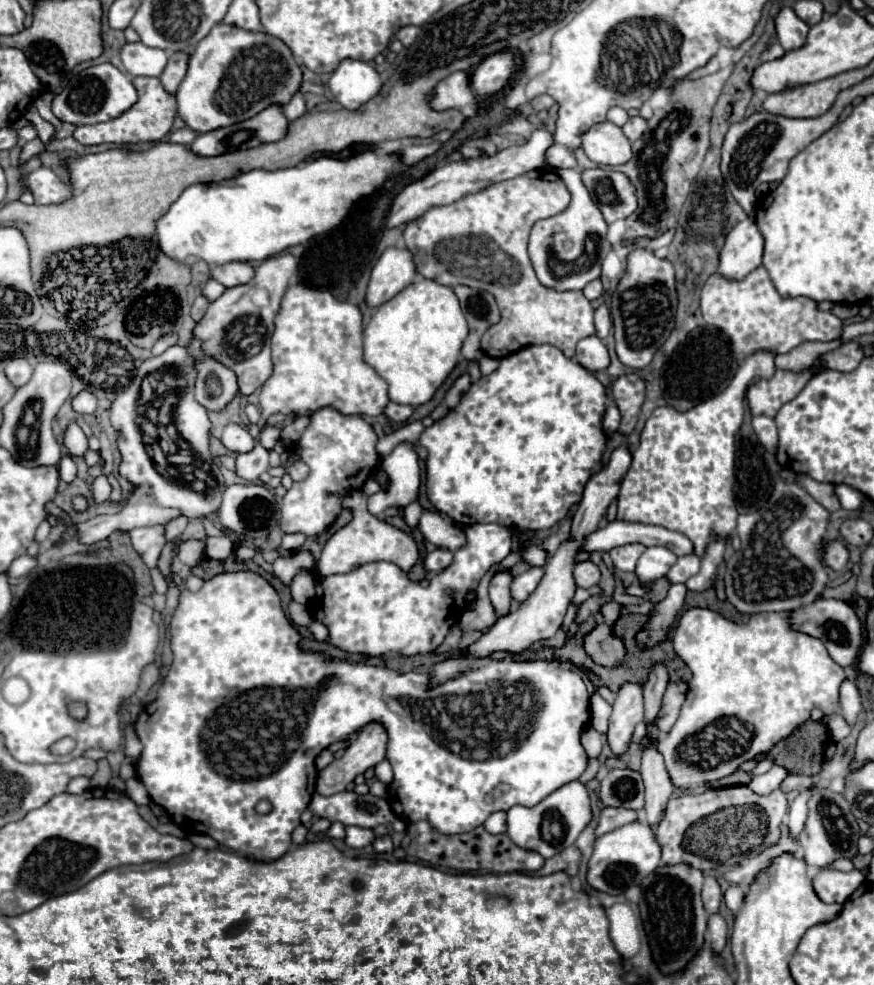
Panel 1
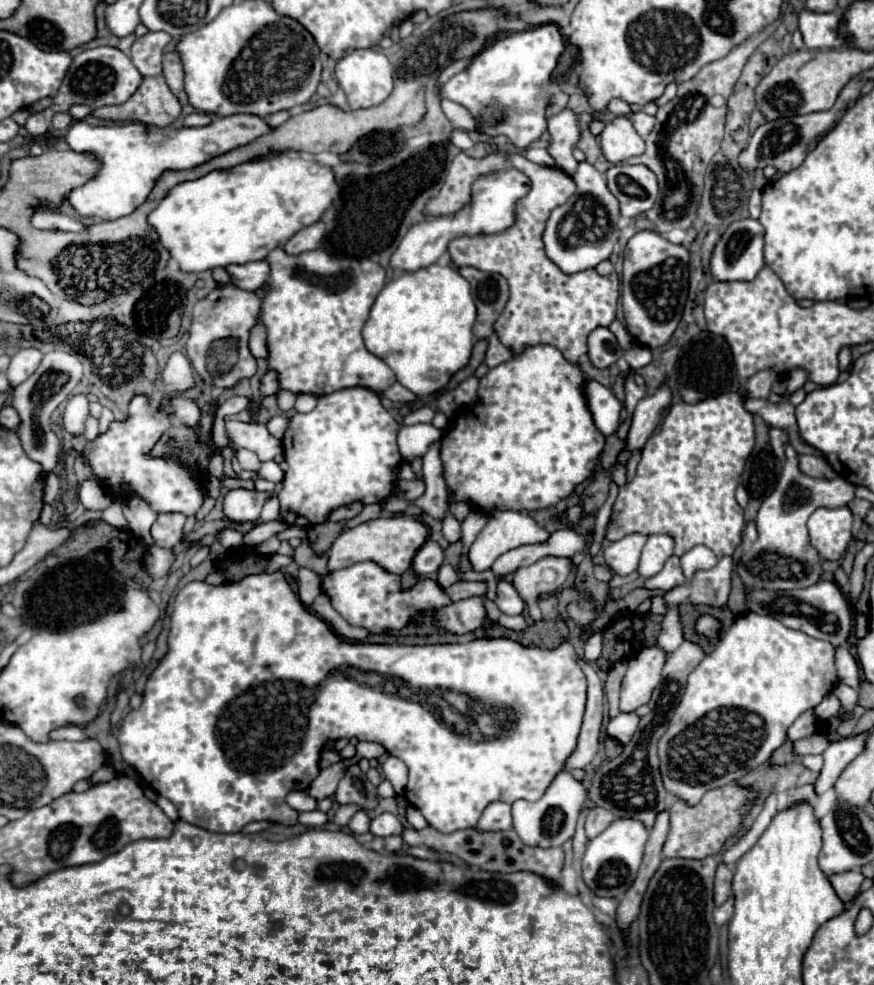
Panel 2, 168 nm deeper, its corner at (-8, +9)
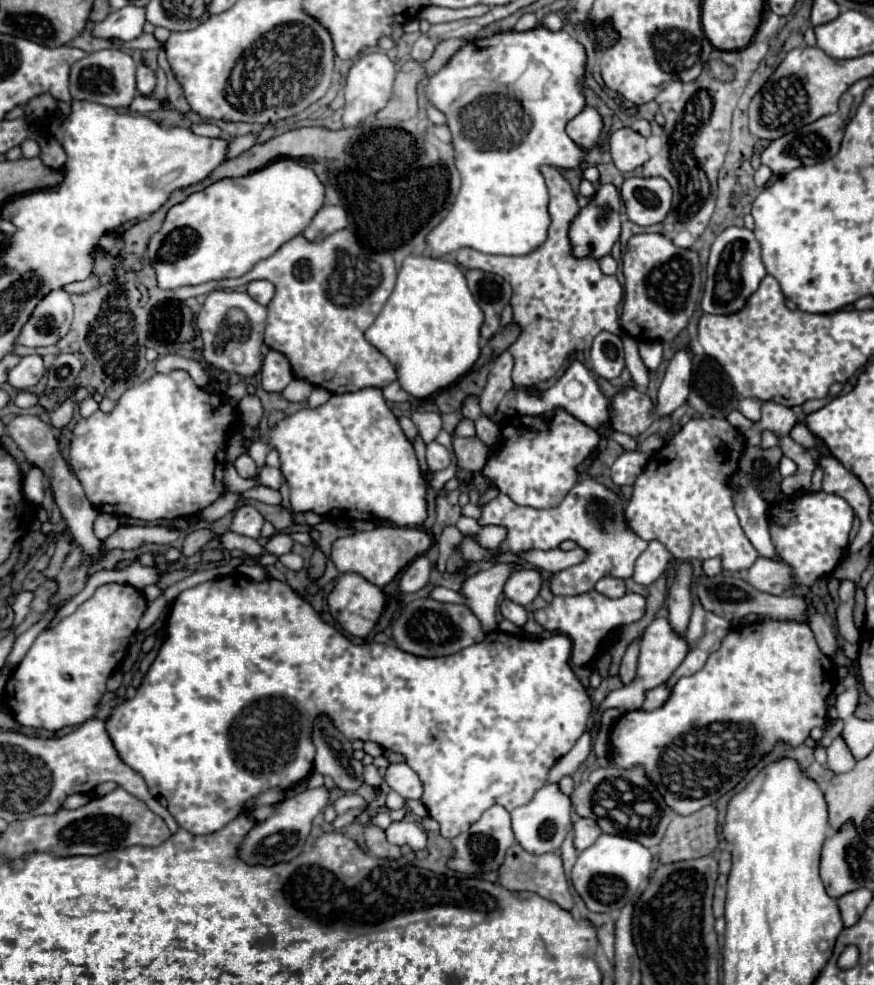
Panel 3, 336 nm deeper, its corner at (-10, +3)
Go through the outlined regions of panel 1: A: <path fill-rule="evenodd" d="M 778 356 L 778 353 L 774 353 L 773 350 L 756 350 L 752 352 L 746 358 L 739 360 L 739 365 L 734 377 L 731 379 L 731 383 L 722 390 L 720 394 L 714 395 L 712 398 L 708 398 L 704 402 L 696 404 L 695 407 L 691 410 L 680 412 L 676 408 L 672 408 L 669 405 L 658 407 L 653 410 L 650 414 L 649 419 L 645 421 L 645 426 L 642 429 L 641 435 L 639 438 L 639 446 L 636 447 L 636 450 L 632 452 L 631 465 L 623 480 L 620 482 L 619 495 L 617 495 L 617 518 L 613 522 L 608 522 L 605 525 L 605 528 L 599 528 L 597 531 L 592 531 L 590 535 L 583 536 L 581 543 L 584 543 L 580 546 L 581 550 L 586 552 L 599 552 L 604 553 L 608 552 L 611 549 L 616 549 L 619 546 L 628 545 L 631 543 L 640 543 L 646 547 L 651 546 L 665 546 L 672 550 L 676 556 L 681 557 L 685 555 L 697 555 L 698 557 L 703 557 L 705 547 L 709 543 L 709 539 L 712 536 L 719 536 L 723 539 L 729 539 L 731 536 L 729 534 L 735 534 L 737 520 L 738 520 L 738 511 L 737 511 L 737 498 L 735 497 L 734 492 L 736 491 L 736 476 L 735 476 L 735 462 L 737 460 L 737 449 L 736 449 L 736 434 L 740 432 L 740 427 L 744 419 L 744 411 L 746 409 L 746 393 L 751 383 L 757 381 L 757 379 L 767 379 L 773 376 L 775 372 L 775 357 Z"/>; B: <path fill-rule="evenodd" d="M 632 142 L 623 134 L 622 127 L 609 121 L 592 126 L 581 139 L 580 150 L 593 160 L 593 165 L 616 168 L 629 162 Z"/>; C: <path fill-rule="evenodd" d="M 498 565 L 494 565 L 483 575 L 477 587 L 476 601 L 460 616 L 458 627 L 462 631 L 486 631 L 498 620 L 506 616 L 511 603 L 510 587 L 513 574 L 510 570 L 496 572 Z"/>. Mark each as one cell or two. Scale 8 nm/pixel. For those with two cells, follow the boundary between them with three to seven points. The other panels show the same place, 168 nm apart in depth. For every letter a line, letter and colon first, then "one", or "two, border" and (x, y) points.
A: two, border (616, 520), (661, 525), (682, 533), (693, 544), (695, 554)
B: one
C: two, border (496, 572), (487, 584), (487, 595), (498, 616)

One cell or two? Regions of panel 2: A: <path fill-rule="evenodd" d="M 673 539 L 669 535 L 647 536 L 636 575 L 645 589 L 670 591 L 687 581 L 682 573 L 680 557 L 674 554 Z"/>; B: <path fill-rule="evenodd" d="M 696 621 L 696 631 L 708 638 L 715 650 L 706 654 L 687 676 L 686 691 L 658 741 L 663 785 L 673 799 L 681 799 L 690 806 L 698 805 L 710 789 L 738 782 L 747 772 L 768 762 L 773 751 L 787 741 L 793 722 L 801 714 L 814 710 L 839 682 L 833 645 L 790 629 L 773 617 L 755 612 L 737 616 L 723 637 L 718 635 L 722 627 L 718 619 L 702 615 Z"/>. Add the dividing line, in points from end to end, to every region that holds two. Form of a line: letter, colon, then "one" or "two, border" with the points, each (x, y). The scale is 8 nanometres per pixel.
A: two, border (674, 554), (653, 576), (644, 578), (641, 581)
B: one

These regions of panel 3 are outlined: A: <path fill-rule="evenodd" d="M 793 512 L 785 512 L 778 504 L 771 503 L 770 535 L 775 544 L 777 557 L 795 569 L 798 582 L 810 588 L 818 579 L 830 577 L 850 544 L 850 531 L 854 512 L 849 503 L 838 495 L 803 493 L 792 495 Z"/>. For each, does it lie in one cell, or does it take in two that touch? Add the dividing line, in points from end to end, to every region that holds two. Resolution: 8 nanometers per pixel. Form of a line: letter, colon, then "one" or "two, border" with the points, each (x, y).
A: one

